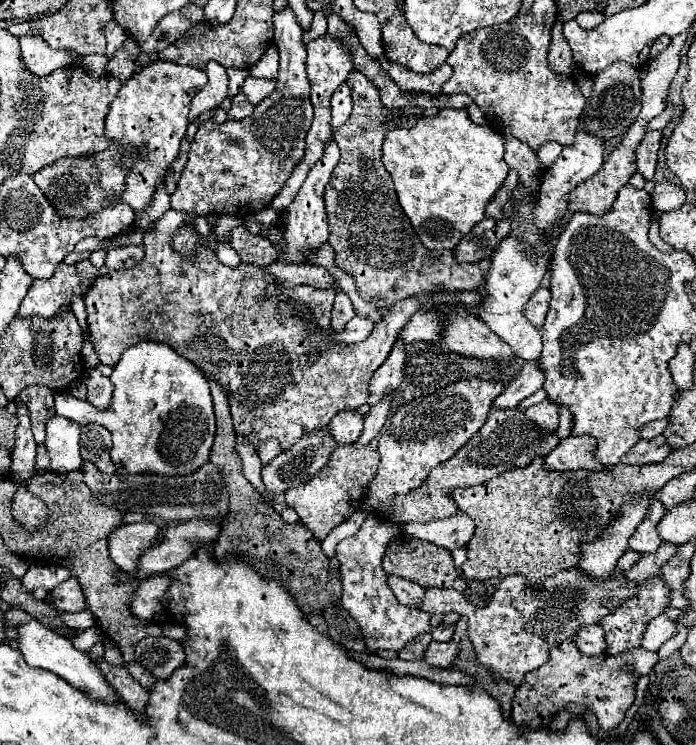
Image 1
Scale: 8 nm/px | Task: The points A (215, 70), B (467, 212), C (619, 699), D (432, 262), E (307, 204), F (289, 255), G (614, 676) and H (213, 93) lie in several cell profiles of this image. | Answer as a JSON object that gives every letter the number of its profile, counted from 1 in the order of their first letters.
{"A":1,"B":2,"C":3,"D":4,"E":5,"F":5,"G":3,"H":1}

